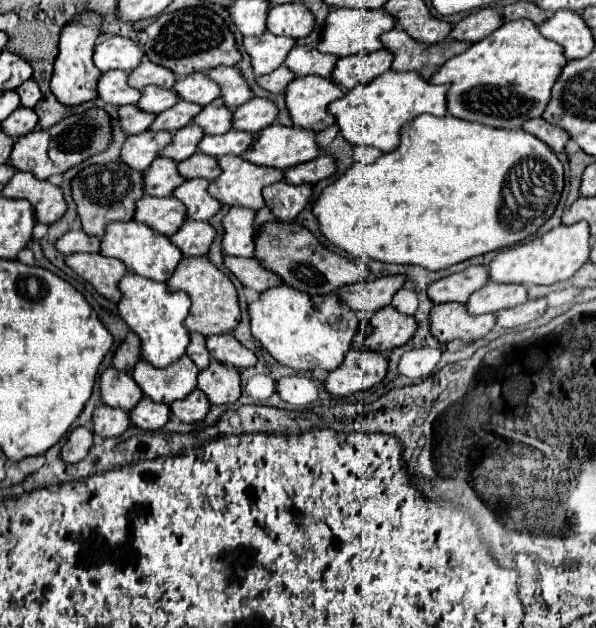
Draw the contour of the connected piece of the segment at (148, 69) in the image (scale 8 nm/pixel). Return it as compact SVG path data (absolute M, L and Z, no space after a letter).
M152 61L140 63L128 75L128 85L136 87L136 89L144 89L146 85L156 85L156 87L170 89L174 85L174 81L176 81L176 77L174 77L172 71L168 71L164 67L156 67L156 63L152 63Z

